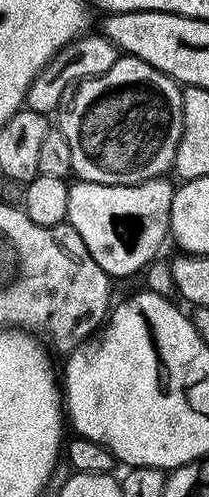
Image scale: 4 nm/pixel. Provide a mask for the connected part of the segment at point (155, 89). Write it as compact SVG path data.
M123 54L116 64L105 70L105 74L80 80L74 85L58 116L57 126L61 134L65 134L69 150L73 153L71 171L80 181L94 184L140 184L172 171L183 133L183 88L161 70L141 62L135 56Z

